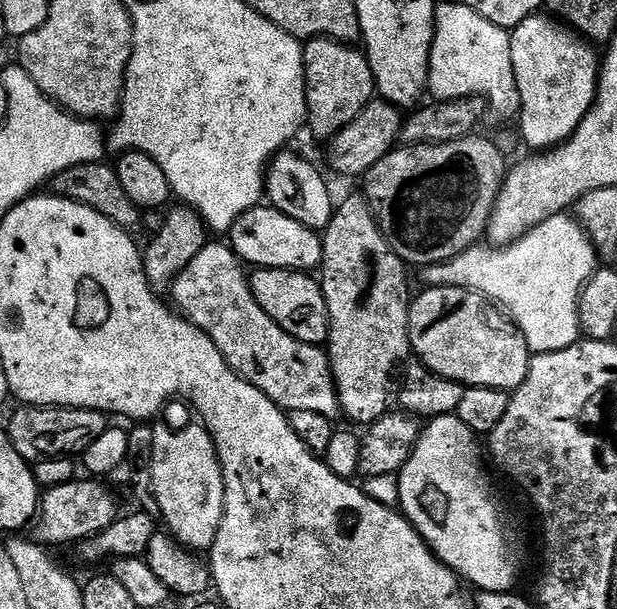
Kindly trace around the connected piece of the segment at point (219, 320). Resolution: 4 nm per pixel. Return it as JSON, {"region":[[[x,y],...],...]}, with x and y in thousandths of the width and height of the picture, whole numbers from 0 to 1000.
{"region":[[[339,396],[327,415],[321,415],[280,461],[277,484],[277,496],[298,522],[353,567],[378,609],[436,649],[449,668],[462,677],[504,672],[535,690],[551,681],[551,660],[530,581],[517,568],[478,558],[426,511],[407,478],[397,433],[368,397]]]}

